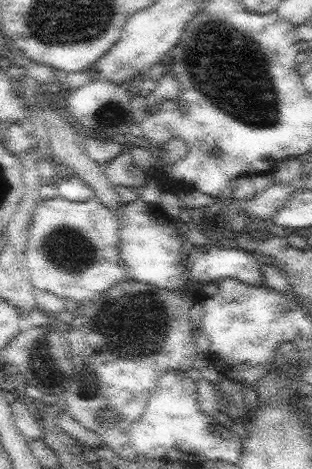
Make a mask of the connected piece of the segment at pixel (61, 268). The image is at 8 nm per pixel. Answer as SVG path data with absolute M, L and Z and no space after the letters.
M94 198L84 202L43 199L34 209L27 242L25 263L35 291L51 292L58 298L71 298L77 303L94 300L113 286L129 280L127 268L121 265L120 222L107 206Z

